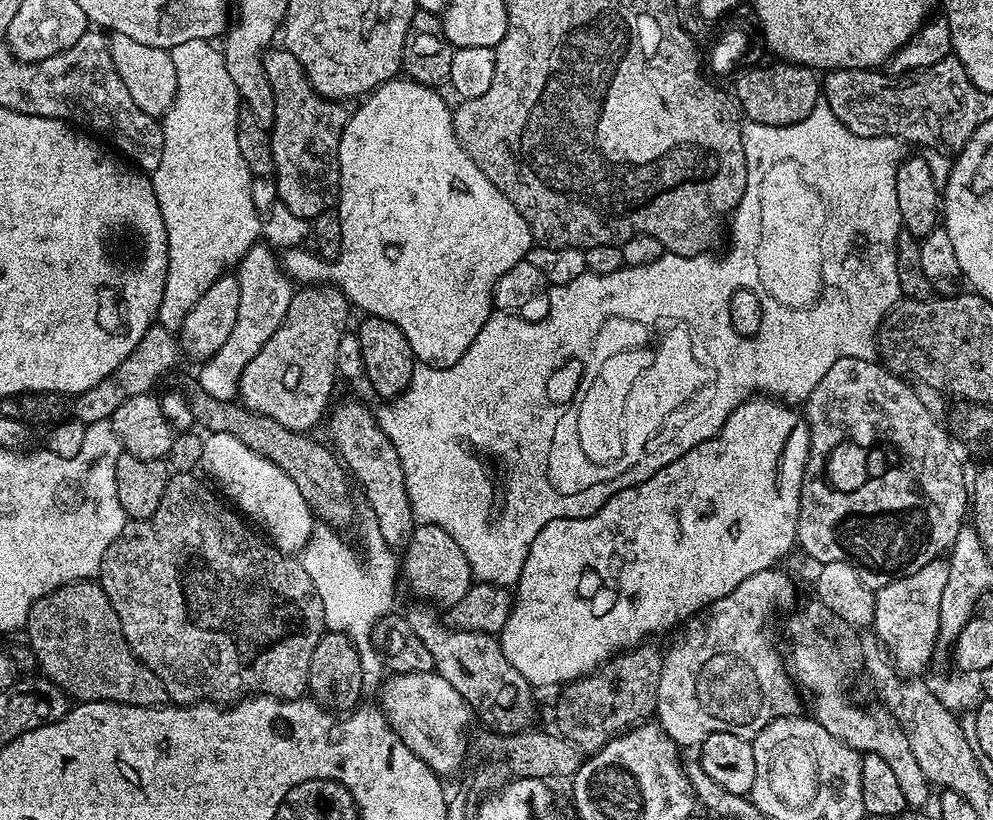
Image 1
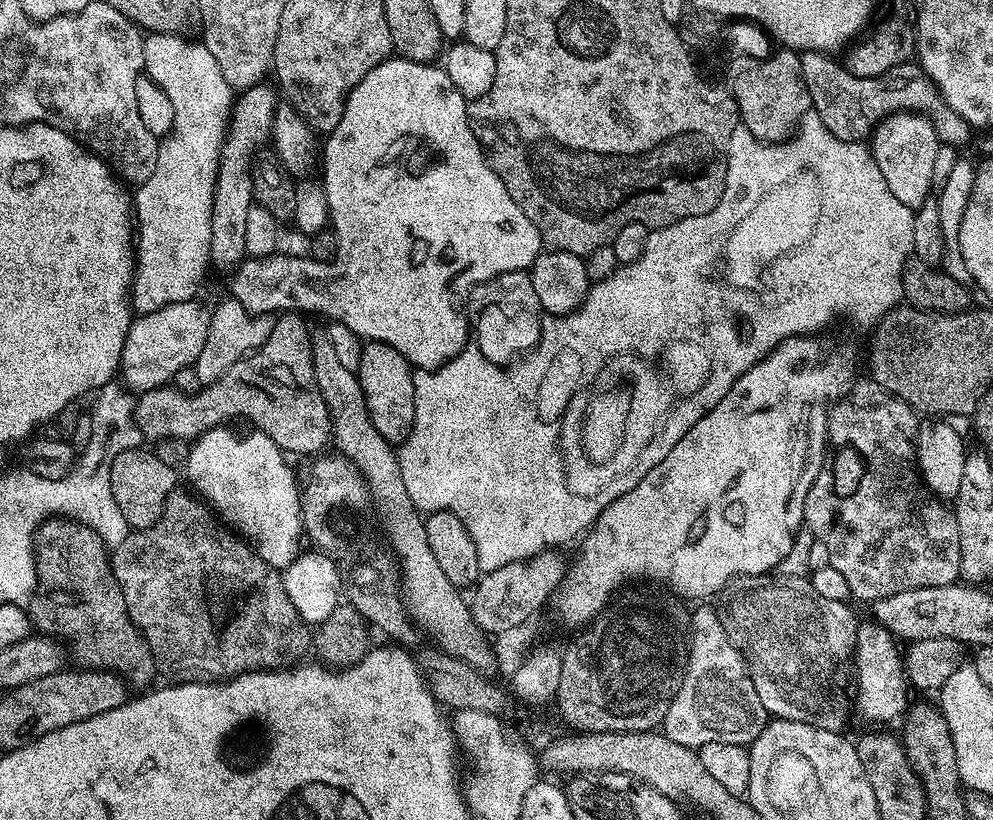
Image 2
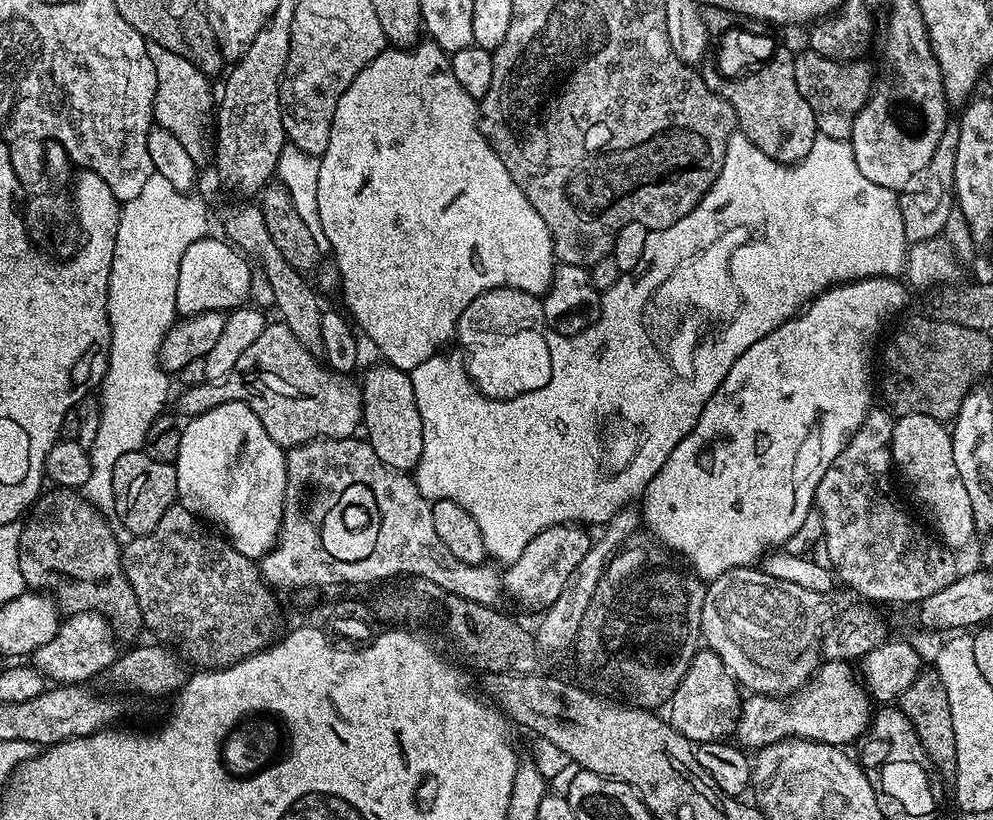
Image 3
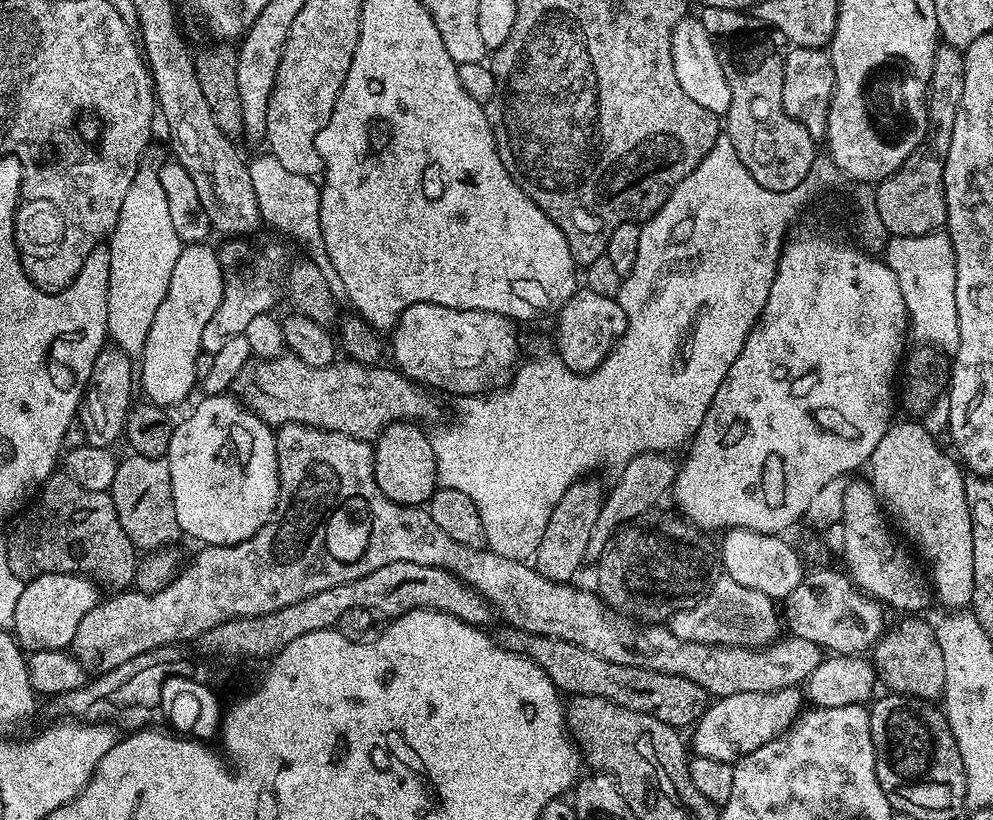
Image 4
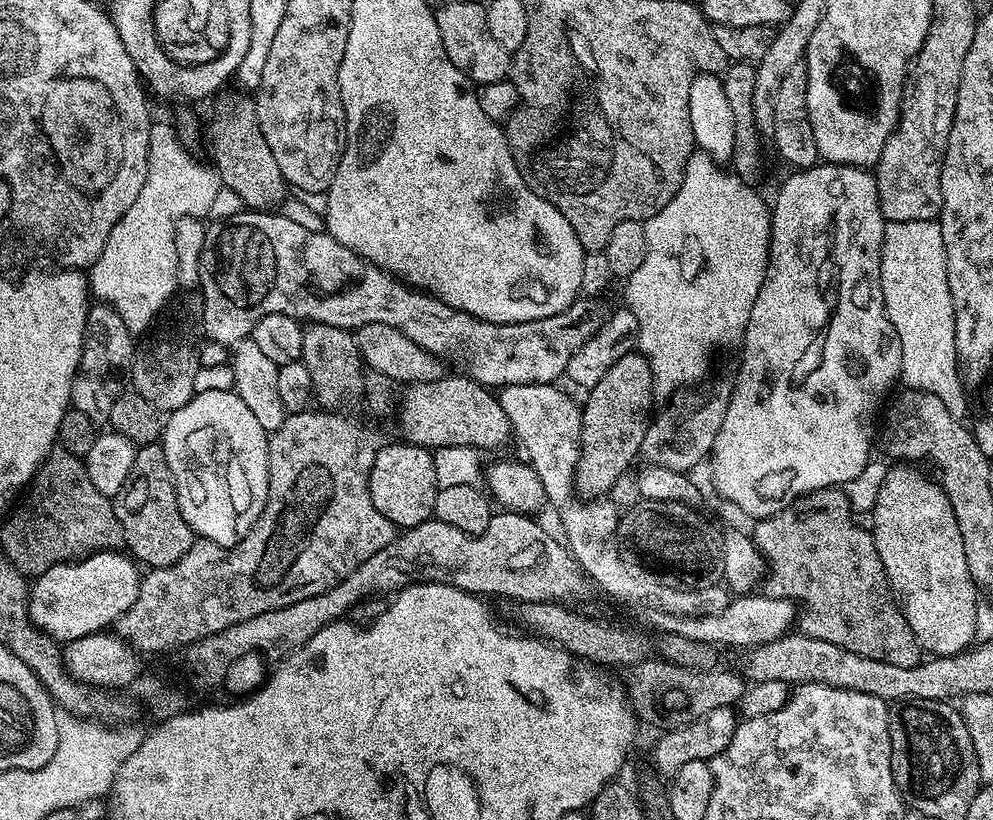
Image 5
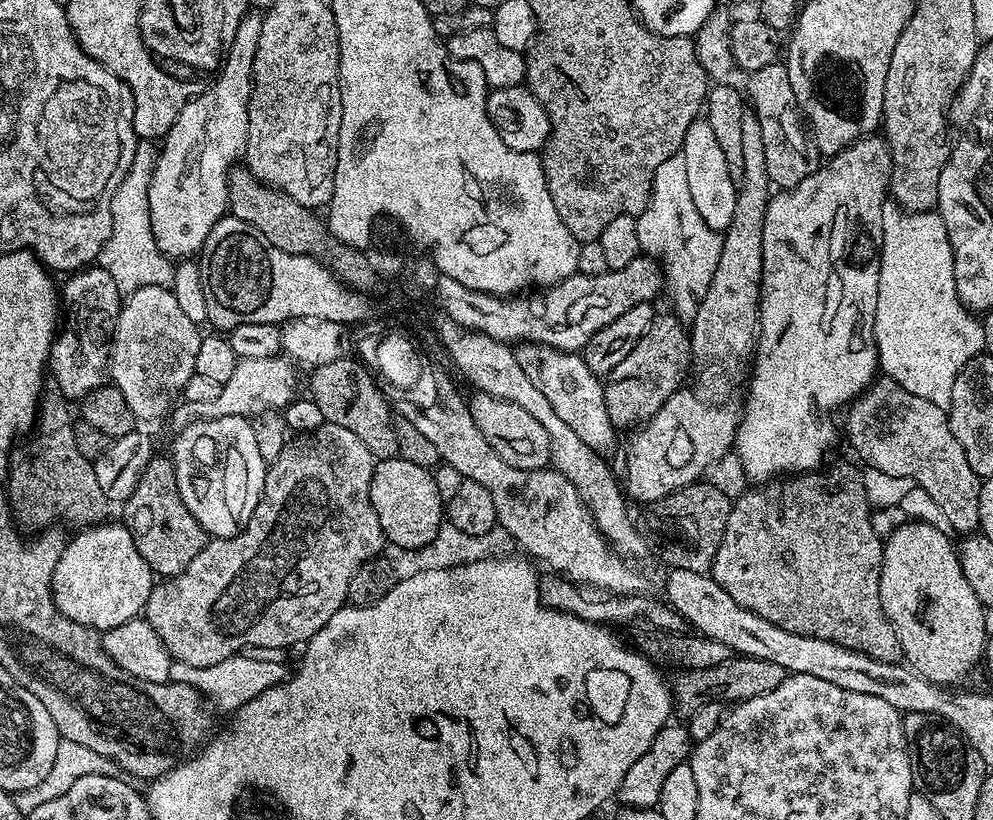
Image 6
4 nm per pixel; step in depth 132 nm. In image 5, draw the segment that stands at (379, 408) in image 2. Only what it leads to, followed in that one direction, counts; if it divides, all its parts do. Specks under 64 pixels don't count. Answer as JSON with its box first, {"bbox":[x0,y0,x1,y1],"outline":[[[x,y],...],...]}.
{"bbox":[368,442,438,529],"outline":[[[399,442],[377,447],[374,466],[370,470],[368,485],[374,510],[395,524],[397,529],[413,528],[422,522],[433,519],[434,502],[438,485],[432,461],[433,453],[417,444]]]}

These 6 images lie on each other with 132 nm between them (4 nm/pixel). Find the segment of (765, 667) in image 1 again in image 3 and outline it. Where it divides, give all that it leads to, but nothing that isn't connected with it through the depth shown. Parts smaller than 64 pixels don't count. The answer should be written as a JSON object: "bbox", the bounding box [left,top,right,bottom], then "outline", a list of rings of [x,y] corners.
{"bbox":[668,648,742,744],"outline":[[[702,648],[697,651],[683,682],[672,695],[668,706],[668,720],[679,733],[694,744],[708,743],[727,739],[735,733],[741,707],[742,692],[735,677],[716,653],[709,648]]]}

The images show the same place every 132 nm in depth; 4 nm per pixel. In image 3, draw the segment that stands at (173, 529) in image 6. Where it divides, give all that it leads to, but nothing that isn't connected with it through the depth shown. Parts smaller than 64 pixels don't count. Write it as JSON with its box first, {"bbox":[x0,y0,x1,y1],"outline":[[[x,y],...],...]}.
{"bbox":[112,450,178,536],"outline":[[[143,450],[122,454],[118,462],[114,462],[112,485],[116,503],[115,519],[120,519],[119,527],[124,527],[132,536],[150,534],[150,530],[162,522],[162,514],[166,514],[168,507],[178,500],[175,463],[154,462],[154,458],[147,456]]]}

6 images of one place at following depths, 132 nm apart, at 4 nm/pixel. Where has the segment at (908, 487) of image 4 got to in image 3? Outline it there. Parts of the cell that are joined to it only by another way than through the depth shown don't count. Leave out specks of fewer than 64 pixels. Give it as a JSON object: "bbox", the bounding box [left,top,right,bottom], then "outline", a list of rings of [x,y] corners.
{"bbox":[892,414,977,550],"outline":[[[910,414],[901,416],[892,426],[892,463],[895,471],[908,479],[912,487],[912,496],[924,507],[926,515],[932,519],[935,535],[953,550],[961,550],[977,535],[974,526],[974,510],[970,506],[970,493],[966,491],[966,482],[962,482],[962,474],[954,463],[954,446],[952,433],[941,421],[930,418],[926,414]]]}

